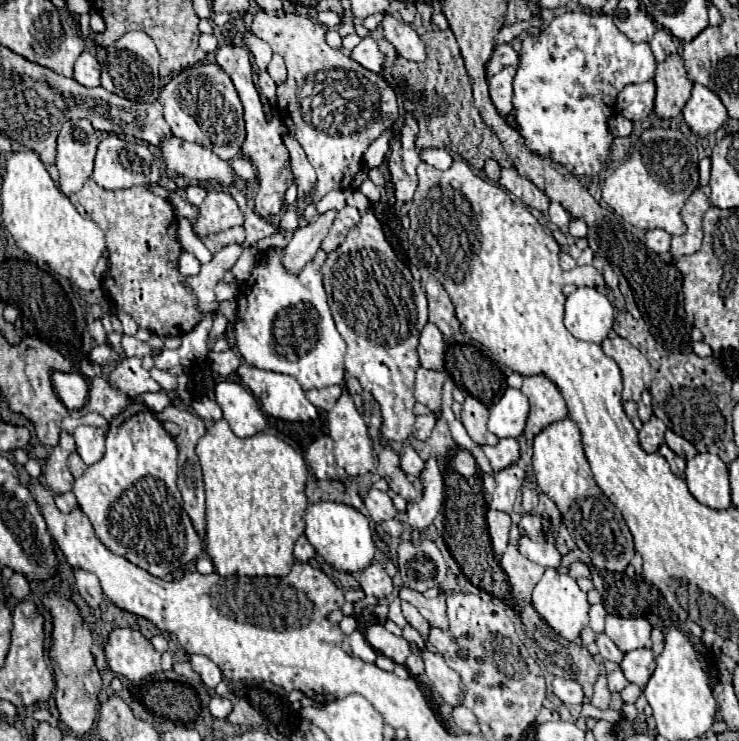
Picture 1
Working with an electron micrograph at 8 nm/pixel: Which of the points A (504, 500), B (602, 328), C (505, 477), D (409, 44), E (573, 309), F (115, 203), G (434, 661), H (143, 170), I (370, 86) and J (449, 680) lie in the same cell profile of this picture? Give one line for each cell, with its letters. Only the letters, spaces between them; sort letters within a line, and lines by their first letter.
A C
B E
D
F
G J
H
I

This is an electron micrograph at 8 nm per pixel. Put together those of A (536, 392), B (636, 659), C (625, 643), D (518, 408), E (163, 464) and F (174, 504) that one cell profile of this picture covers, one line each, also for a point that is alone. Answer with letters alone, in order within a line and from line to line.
A
B
C
D
E F

